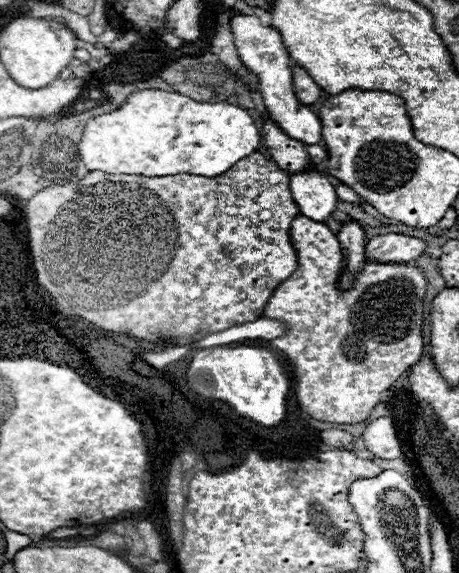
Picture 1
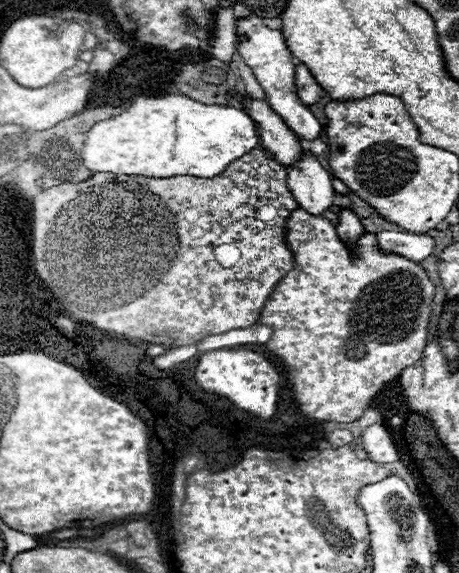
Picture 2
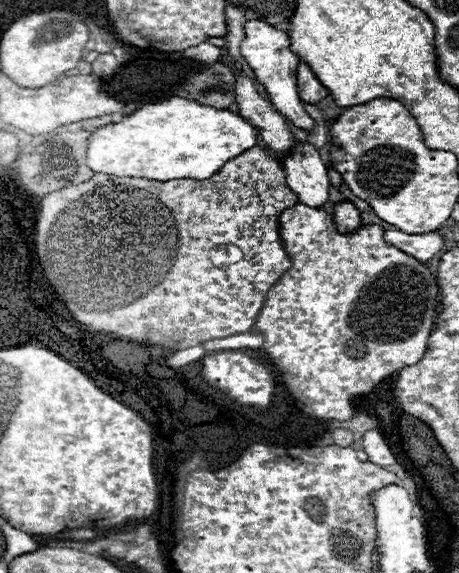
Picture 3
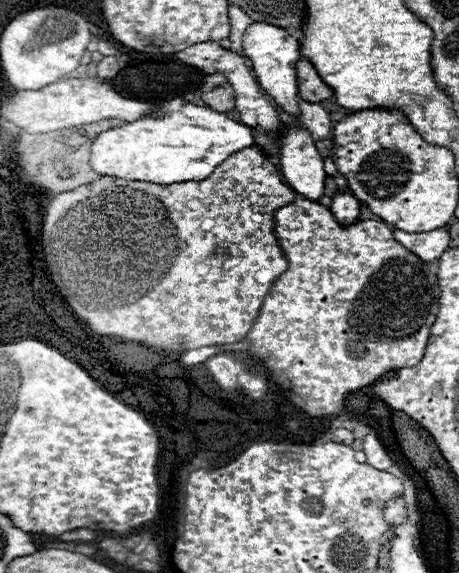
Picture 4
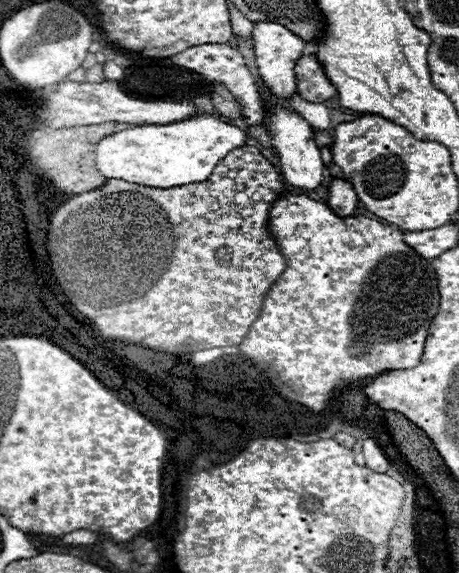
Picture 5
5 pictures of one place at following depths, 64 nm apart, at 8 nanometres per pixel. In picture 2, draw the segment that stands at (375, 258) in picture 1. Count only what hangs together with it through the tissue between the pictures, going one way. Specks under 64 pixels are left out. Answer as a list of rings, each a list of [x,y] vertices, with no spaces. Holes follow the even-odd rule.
[[[386,230],[376,234],[376,242],[380,244],[378,248],[388,254],[398,254],[404,258],[410,258],[412,262],[420,262],[426,256],[430,256],[434,248],[434,240],[430,236],[422,234],[408,234],[408,232],[394,232]]]

